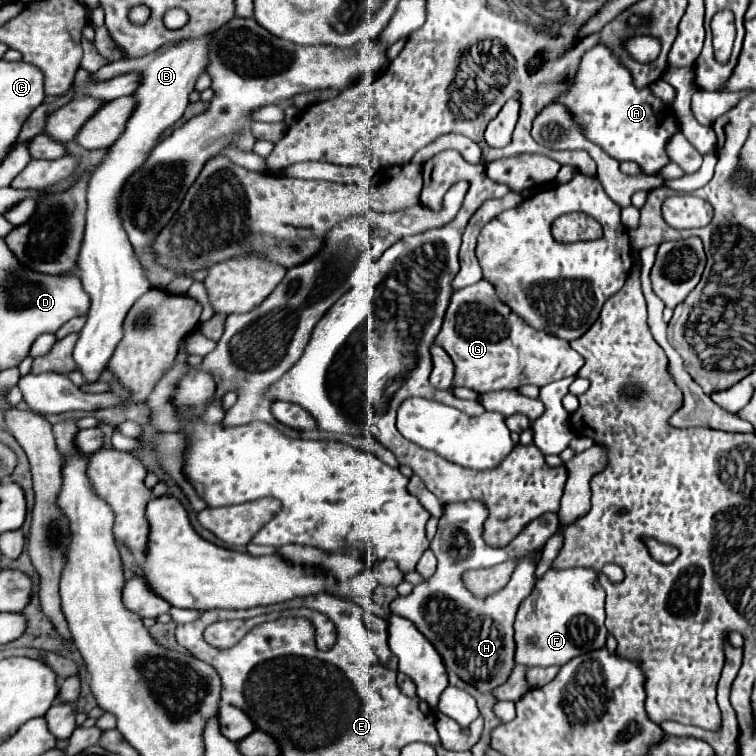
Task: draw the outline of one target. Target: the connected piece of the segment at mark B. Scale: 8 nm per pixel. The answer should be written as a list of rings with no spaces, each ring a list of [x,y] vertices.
[[[210,34],[200,38],[188,38],[182,42],[164,44],[156,52],[136,58],[136,60],[118,60],[102,66],[92,74],[94,82],[104,82],[126,72],[140,72],[142,80],[134,96],[138,98],[138,106],[130,116],[124,134],[108,148],[108,156],[98,166],[88,182],[88,212],[86,212],[86,234],[82,242],[82,250],[78,256],[78,270],[84,290],[88,292],[92,306],[88,312],[86,326],[80,330],[76,346],[74,346],[74,362],[86,384],[92,384],[104,372],[108,360],[112,358],[114,348],[122,340],[122,324],[126,312],[134,306],[134,302],[152,288],[148,278],[144,276],[142,264],[138,262],[130,240],[122,228],[118,216],[118,196],[126,178],[142,166],[142,160],[156,146],[160,134],[178,122],[190,104],[188,96],[194,92],[196,80],[206,72],[208,66],[208,40]]]

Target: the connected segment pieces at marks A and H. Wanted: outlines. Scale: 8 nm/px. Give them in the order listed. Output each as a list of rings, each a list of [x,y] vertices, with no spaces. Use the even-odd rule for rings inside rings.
[[[596,44],[582,56],[574,80],[570,80],[568,88],[554,102],[568,108],[582,134],[610,158],[636,162],[642,174],[658,174],[670,162],[666,144],[680,132],[676,112],[668,110],[668,104],[658,100],[650,88],[636,88],[632,74],[606,44]]]
[[[480,500],[447,503],[443,505],[438,536],[440,540],[430,542],[430,550],[438,560],[438,568],[434,576],[414,586],[408,596],[398,596],[390,602],[390,610],[398,616],[408,618],[414,626],[432,642],[438,654],[444,660],[446,668],[452,668],[464,682],[480,688],[480,692],[492,694],[494,688],[506,684],[514,668],[514,616],[524,598],[530,596],[536,584],[536,564],[522,560],[534,552],[540,552],[548,538],[558,530],[558,514],[542,514],[532,520],[508,546],[494,548],[488,546],[482,538],[482,528],[488,518],[488,508]],[[470,524],[474,524],[474,532],[470,532]],[[506,560],[520,560],[516,570],[510,576],[510,582],[486,596],[474,596],[462,582],[462,574],[466,570],[476,568],[492,568]],[[464,608],[464,610],[462,610]],[[458,626],[458,628],[456,628]]]

